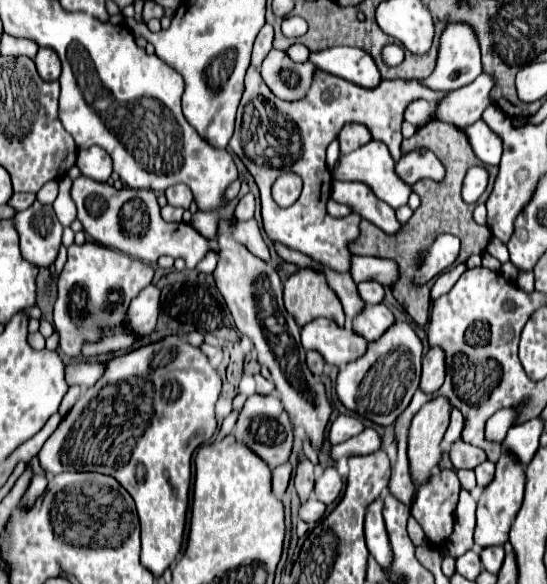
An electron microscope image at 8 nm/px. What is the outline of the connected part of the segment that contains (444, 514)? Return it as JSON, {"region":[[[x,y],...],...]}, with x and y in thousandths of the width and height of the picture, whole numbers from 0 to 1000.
{"region":[[[793,803],[786,827],[761,841],[750,878],[775,906],[786,930],[804,933],[826,913],[837,844],[841,827],[826,803]]]}

